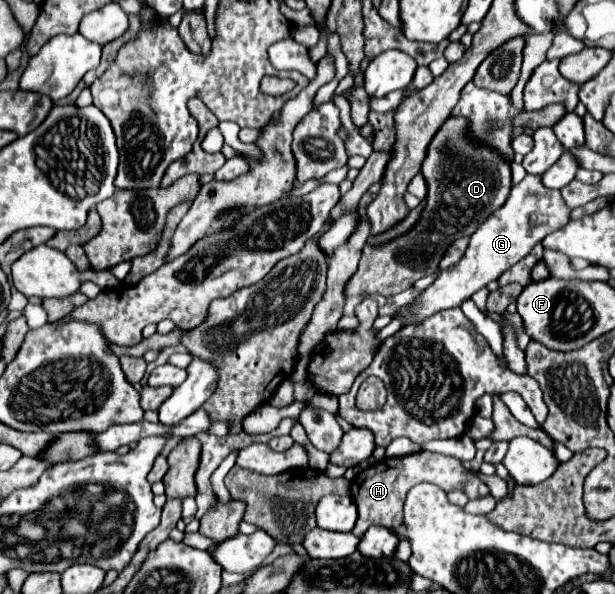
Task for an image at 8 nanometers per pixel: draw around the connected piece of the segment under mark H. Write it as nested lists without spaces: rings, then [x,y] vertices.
[[[416,452],[408,454],[402,458],[384,458],[376,462],[376,466],[362,470],[354,480],[352,480],[352,500],[358,506],[358,520],[354,526],[354,534],[360,538],[366,534],[370,526],[388,526],[390,530],[400,528],[404,524],[404,500],[406,494],[412,486],[420,482],[432,482],[440,486],[444,492],[452,490],[462,490],[470,500],[482,498],[488,494],[488,486],[478,480],[464,464],[454,458],[454,456],[444,456],[436,452]]]

